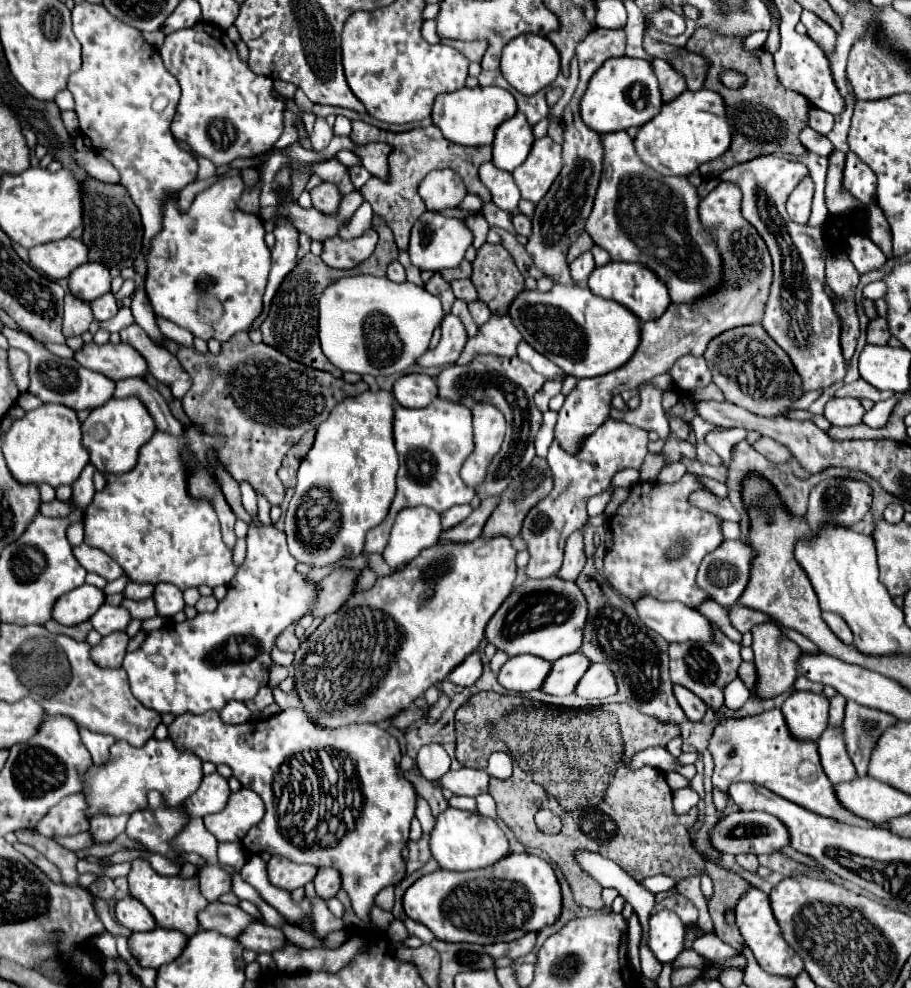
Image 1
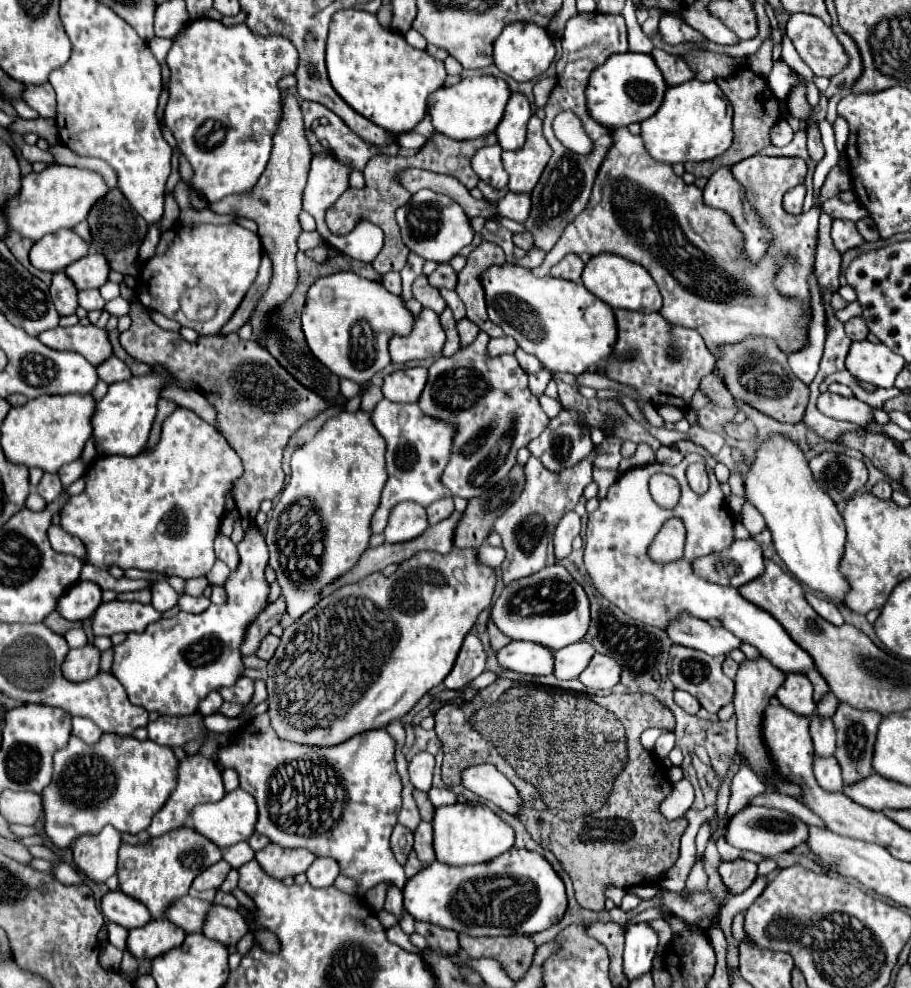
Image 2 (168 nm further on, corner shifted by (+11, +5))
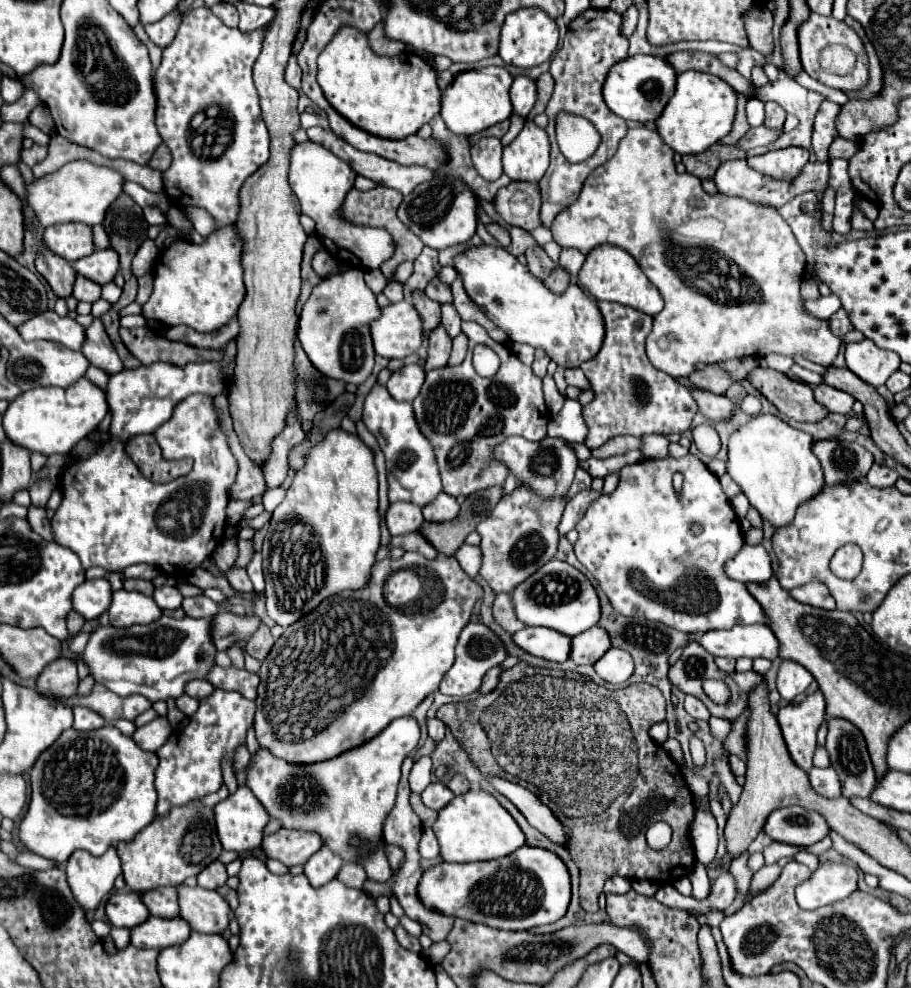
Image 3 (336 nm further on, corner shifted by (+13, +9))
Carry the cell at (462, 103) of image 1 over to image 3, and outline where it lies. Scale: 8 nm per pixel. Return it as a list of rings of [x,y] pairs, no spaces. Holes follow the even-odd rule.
[[[484,67],[456,75],[442,95],[442,119],[446,127],[456,135],[474,135],[508,119],[512,115],[512,103],[508,97],[510,85],[512,75],[504,67]]]

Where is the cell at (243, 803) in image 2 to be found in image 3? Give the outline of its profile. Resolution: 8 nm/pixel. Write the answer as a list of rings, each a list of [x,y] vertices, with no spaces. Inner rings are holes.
[[[240,785],[236,793],[214,807],[216,831],[226,851],[242,853],[260,847],[262,829],[268,819],[266,809],[246,785]]]

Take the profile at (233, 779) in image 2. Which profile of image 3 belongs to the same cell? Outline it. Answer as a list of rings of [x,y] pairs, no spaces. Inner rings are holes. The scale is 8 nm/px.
[[[240,745],[238,751],[234,751],[234,773],[238,775],[240,771],[244,771],[248,761],[250,761],[250,751],[246,745]]]

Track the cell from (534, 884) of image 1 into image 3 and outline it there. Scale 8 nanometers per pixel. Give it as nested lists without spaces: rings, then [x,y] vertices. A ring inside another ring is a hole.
[[[522,845],[514,855],[476,863],[438,863],[428,867],[418,883],[422,905],[442,915],[460,917],[504,931],[524,931],[556,923],[570,903],[570,873],[558,855]]]

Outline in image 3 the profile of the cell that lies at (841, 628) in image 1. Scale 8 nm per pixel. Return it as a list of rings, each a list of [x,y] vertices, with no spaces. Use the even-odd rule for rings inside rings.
[[[812,581],[808,585],[796,587],[796,589],[790,591],[790,595],[800,603],[806,603],[806,605],[812,605],[812,607],[818,607],[818,609],[826,609],[826,611],[834,611],[836,609],[836,603],[834,603],[832,595],[828,593],[826,585],[822,585],[818,581]]]

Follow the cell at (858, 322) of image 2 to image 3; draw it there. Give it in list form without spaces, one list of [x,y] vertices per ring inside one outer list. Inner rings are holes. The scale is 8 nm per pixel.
[[[844,309],[836,311],[836,313],[830,317],[830,329],[832,329],[832,333],[838,335],[838,337],[844,337],[848,331],[854,329],[854,327],[850,325],[850,317],[846,317],[846,311],[844,311]]]

